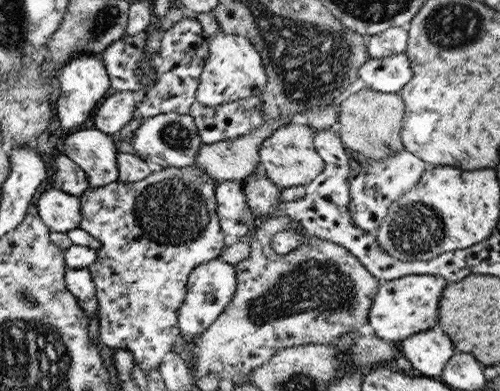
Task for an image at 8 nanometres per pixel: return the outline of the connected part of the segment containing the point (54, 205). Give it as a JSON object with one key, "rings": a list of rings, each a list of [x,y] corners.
{"rings":[[[54,189],[46,190],[38,198],[36,209],[39,218],[51,232],[68,233],[79,228],[81,201],[76,196]]]}

